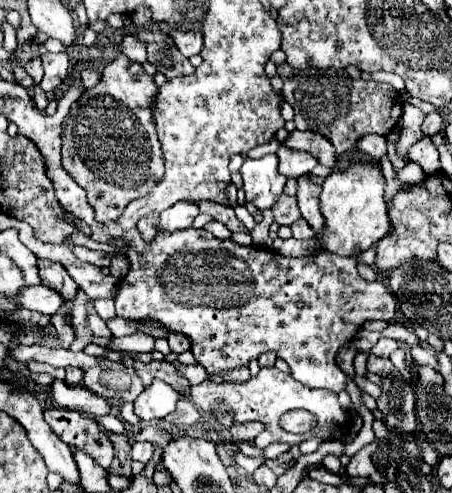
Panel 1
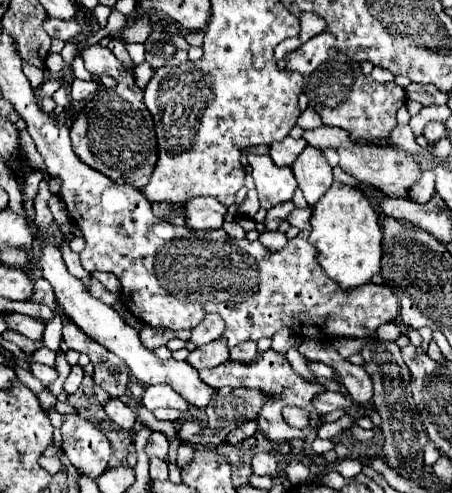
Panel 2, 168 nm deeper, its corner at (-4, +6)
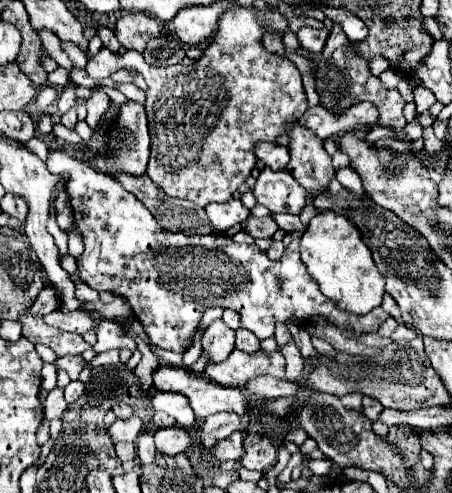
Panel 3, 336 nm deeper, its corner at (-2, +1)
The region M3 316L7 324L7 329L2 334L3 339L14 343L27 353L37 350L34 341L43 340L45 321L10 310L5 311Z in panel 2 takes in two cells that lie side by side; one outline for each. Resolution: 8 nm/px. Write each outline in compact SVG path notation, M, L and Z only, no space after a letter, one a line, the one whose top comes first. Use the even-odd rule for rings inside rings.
M5 311L3 313L4 321L6 321L7 329L19 332L23 336L31 338L32 341L43 340L43 332L45 331L45 321L41 319L33 319L30 316L19 312Z
M6 329L5 332L3 332L2 337L3 339L14 343L18 348L24 350L24 352L33 353L34 350L37 350L37 348L35 348L34 341L27 336L23 336L23 334L19 334L19 332Z

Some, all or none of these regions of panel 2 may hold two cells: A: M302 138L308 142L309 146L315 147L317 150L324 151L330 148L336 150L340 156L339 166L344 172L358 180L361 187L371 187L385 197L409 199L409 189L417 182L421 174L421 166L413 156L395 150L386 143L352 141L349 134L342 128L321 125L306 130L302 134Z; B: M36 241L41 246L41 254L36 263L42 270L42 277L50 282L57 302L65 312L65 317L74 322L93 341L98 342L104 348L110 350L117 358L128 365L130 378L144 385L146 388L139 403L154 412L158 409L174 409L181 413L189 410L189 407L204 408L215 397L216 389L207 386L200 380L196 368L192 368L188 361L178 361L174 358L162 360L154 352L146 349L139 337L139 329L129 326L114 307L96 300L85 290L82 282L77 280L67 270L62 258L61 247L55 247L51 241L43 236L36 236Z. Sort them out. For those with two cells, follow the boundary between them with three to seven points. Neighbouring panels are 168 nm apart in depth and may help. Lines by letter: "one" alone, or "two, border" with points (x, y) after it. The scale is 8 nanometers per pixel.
A: one
B: two, border (146, 387), (152, 384), (166, 383), (190, 405)

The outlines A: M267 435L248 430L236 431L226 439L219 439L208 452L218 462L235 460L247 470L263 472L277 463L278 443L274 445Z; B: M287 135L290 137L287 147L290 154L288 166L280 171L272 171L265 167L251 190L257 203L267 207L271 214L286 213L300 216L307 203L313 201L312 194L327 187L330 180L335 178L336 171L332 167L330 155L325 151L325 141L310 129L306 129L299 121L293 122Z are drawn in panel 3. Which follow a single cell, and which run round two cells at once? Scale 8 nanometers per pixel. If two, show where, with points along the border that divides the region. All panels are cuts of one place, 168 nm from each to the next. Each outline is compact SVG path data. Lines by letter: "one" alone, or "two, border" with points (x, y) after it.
A: two, border (248, 431), (242, 442), (242, 454), (238, 460)
B: two, border (287, 169), (289, 174), (306, 192), (308, 201)

